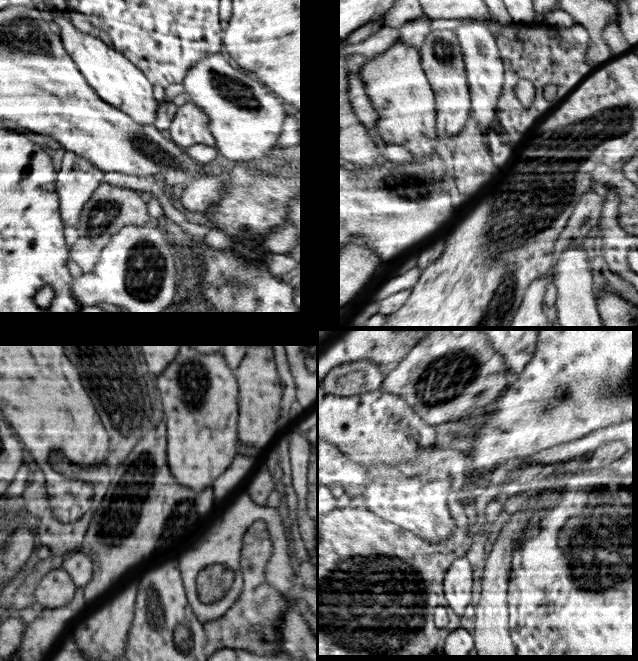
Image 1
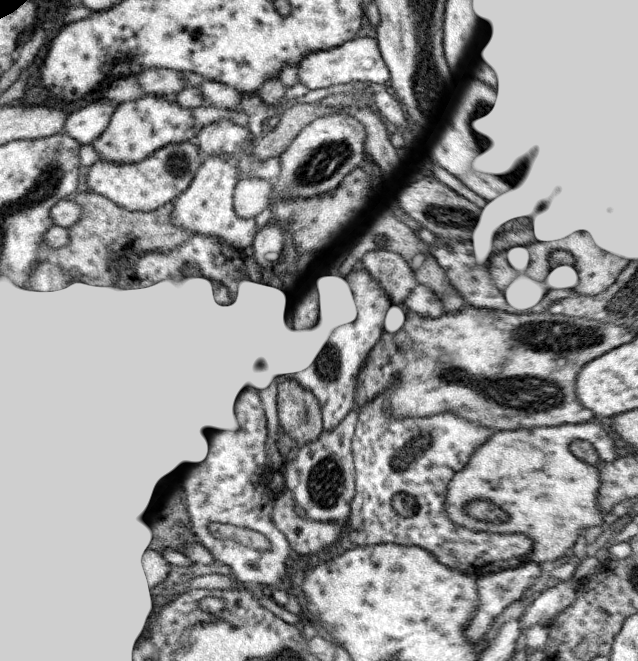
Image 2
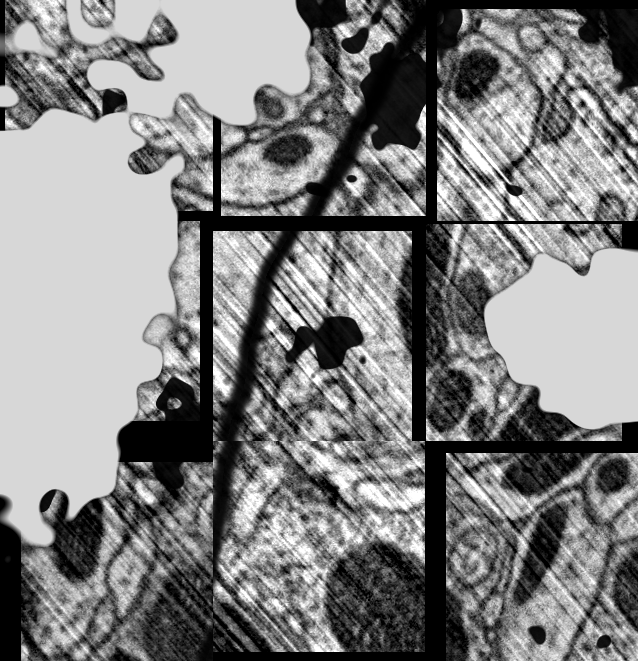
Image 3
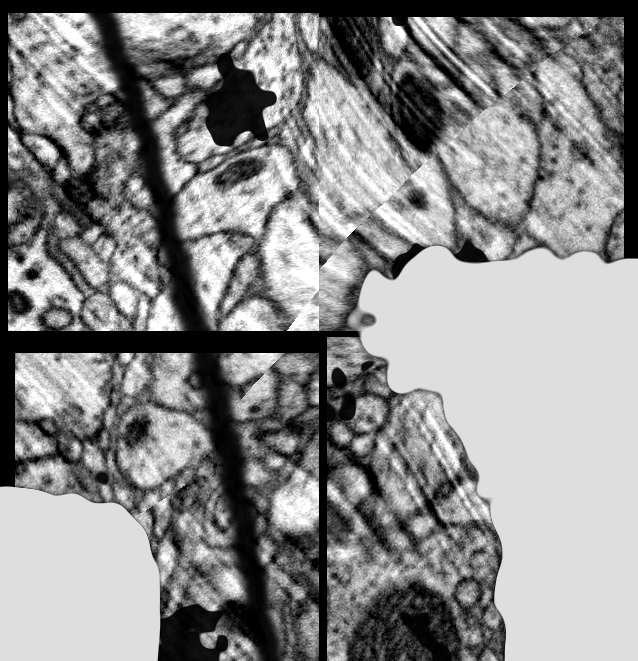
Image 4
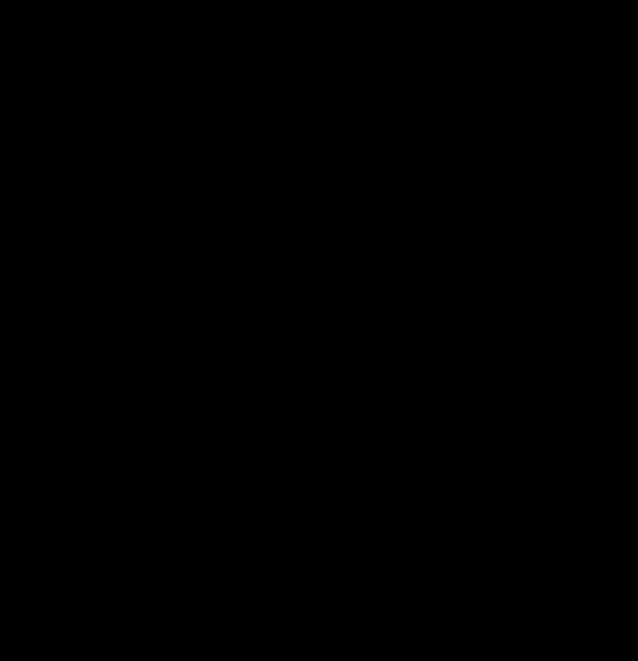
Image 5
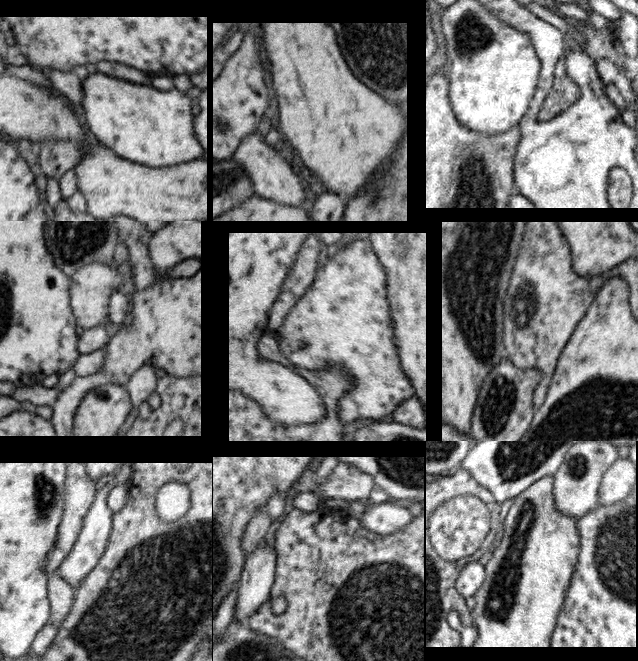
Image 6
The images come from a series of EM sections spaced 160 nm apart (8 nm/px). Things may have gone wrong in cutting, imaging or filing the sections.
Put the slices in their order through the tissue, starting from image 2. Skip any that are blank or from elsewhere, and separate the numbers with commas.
2, 1, 6, 3, 4

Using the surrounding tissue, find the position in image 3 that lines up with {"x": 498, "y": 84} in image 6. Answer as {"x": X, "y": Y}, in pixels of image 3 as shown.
{"x": 504, "y": 110}

